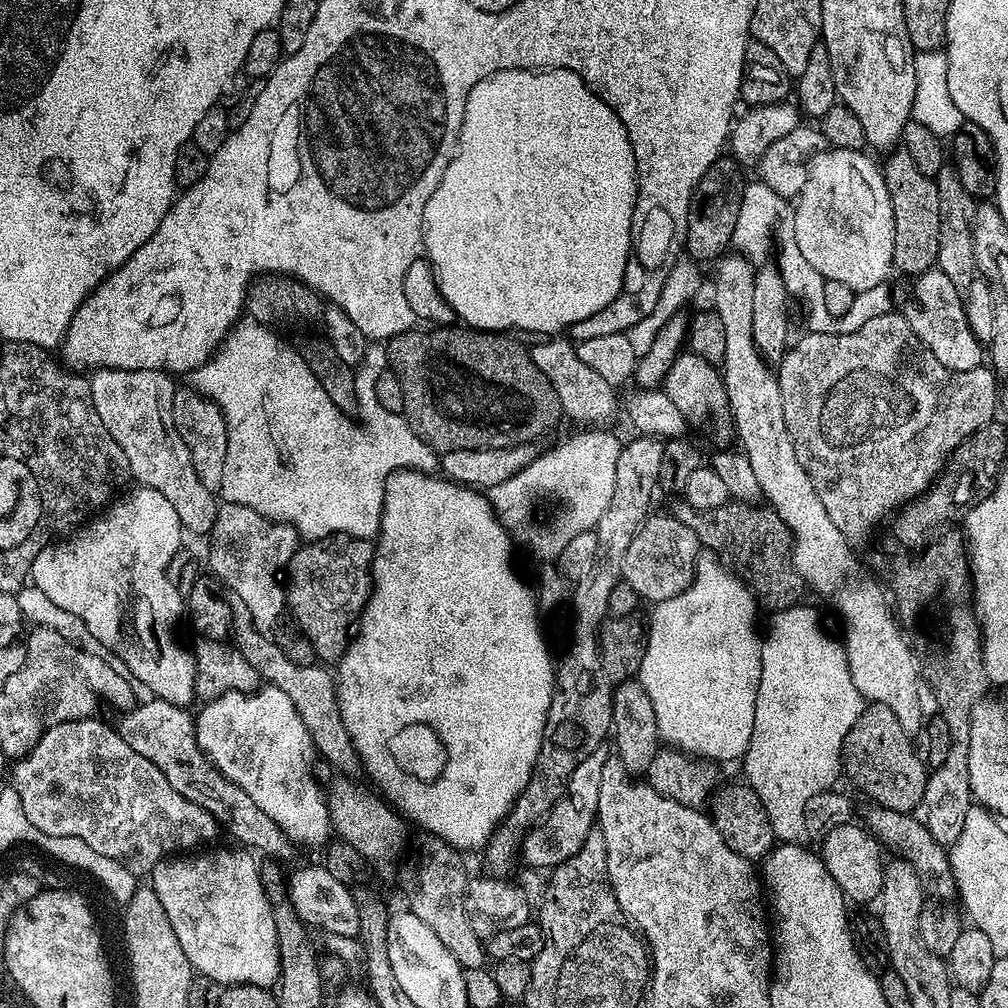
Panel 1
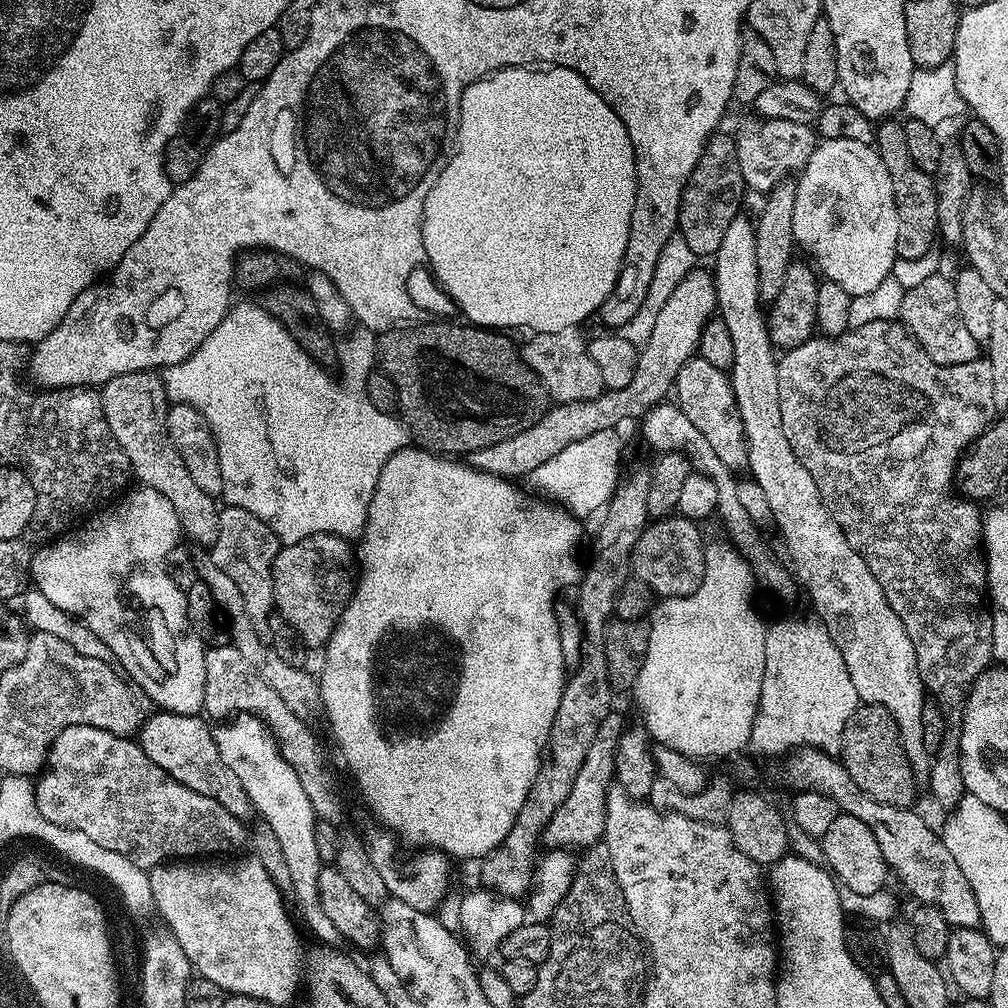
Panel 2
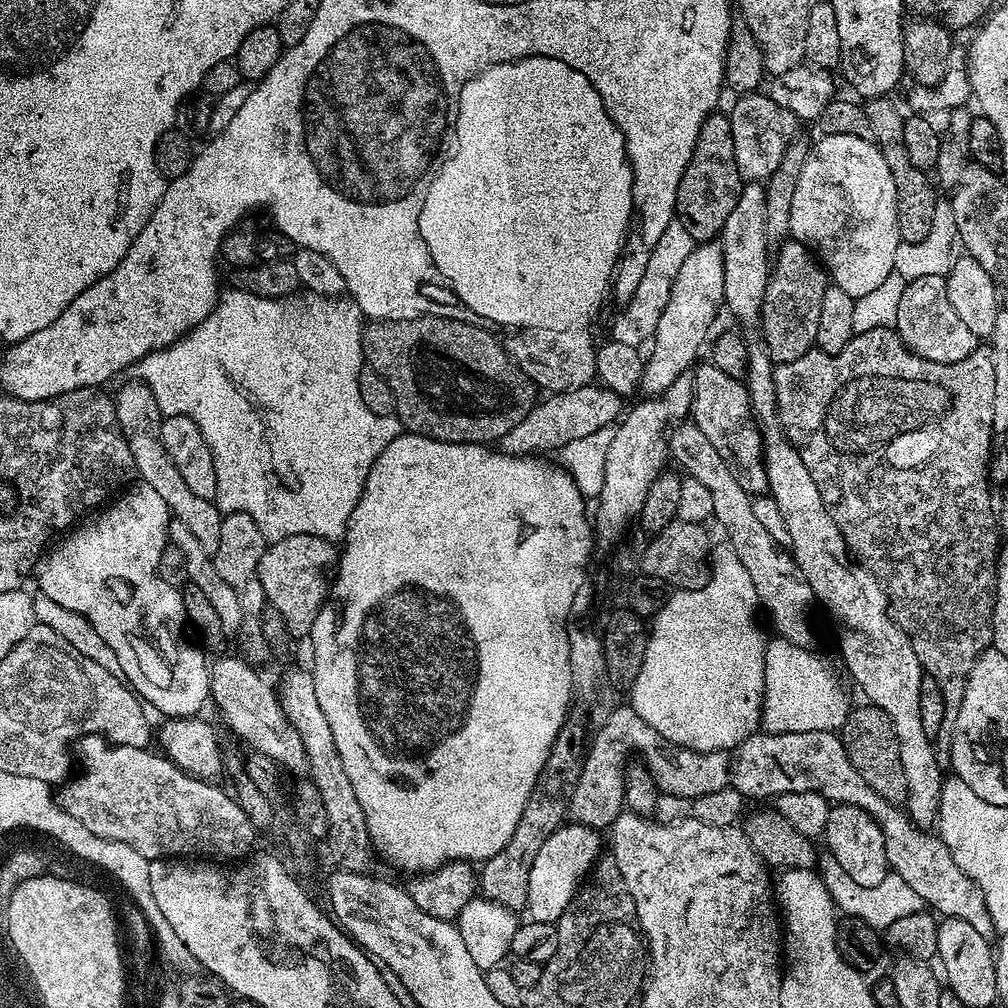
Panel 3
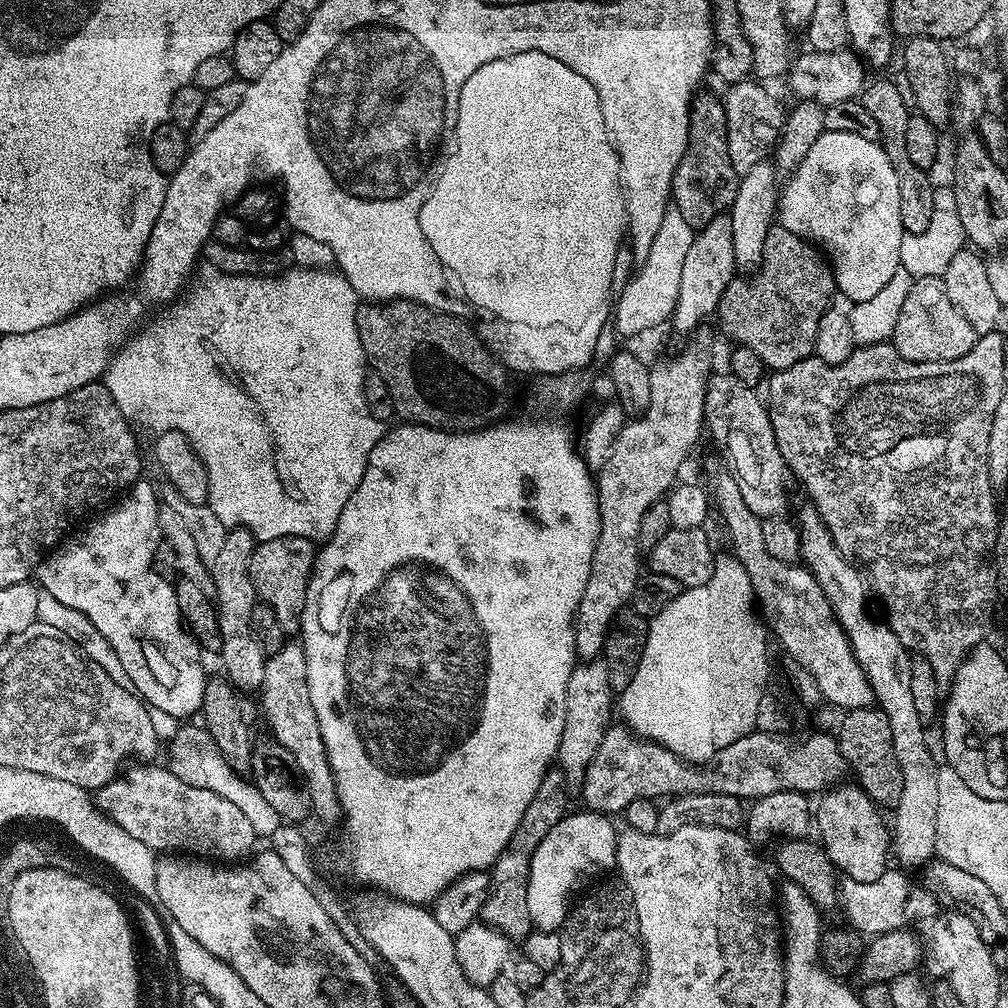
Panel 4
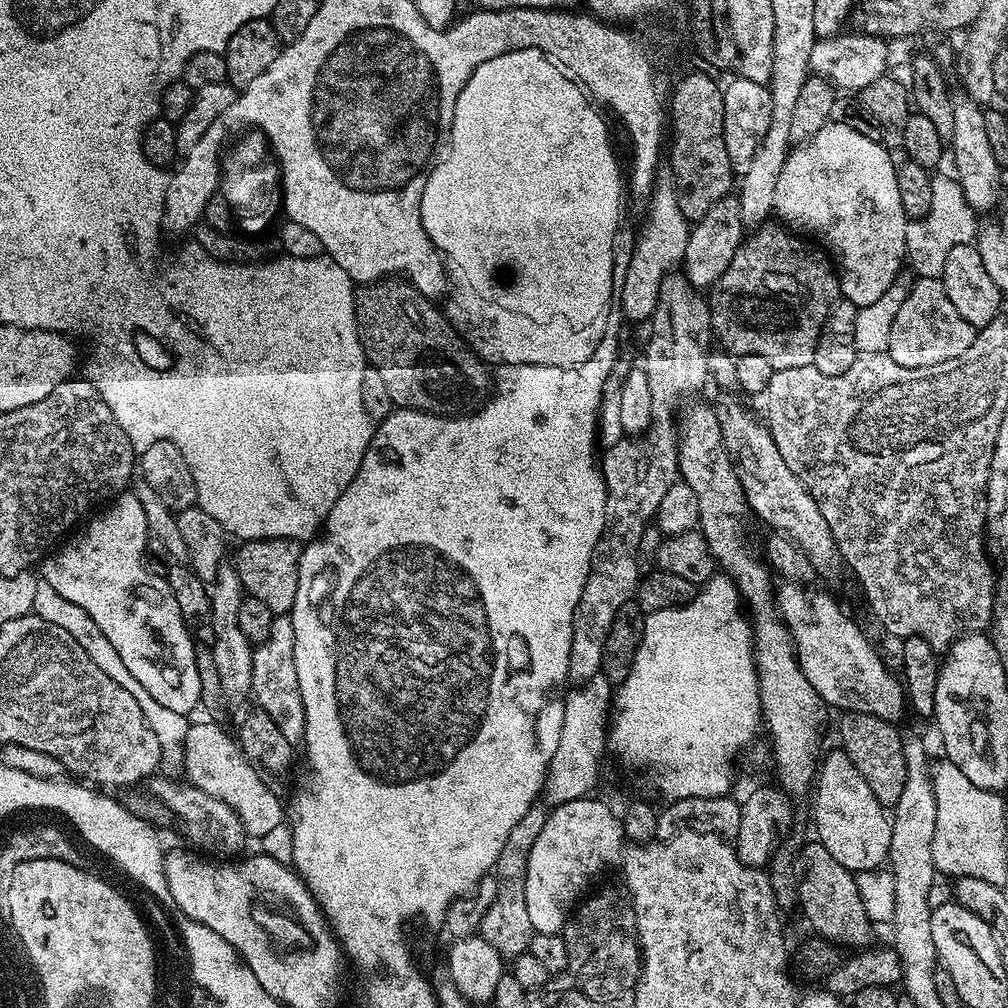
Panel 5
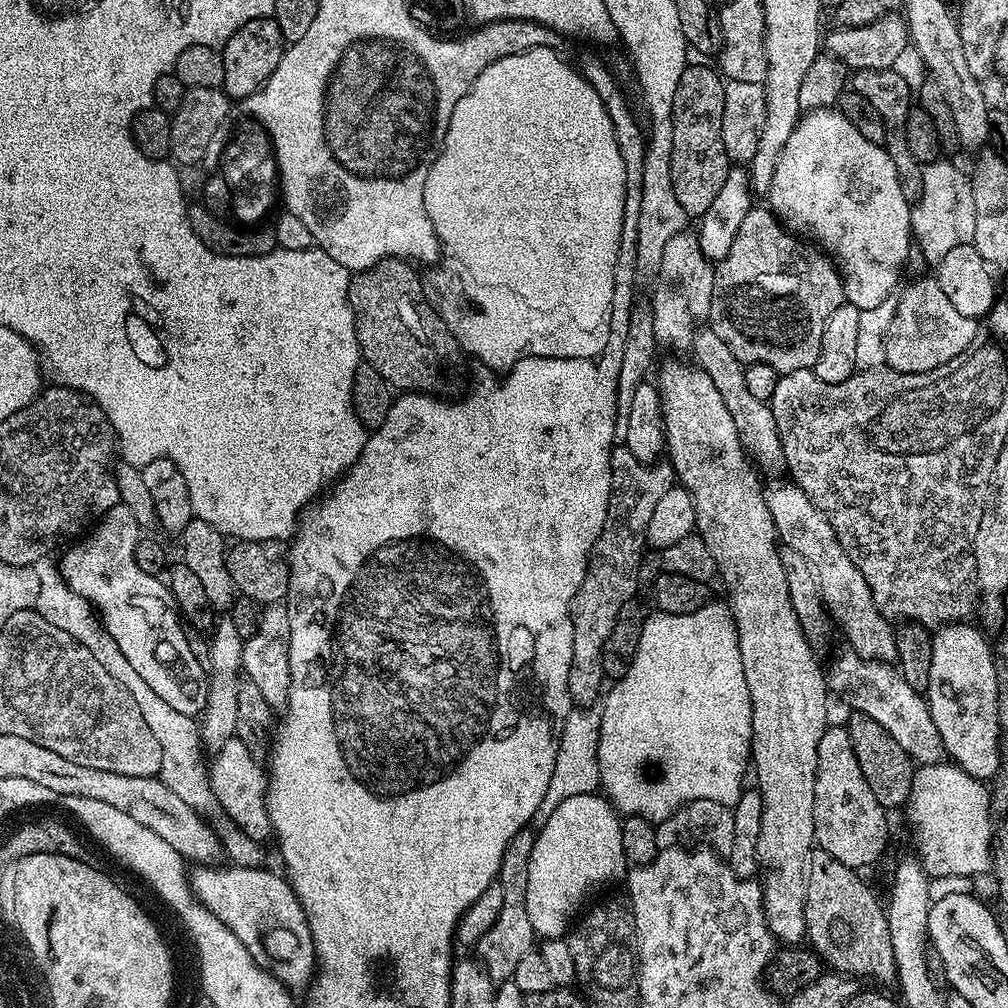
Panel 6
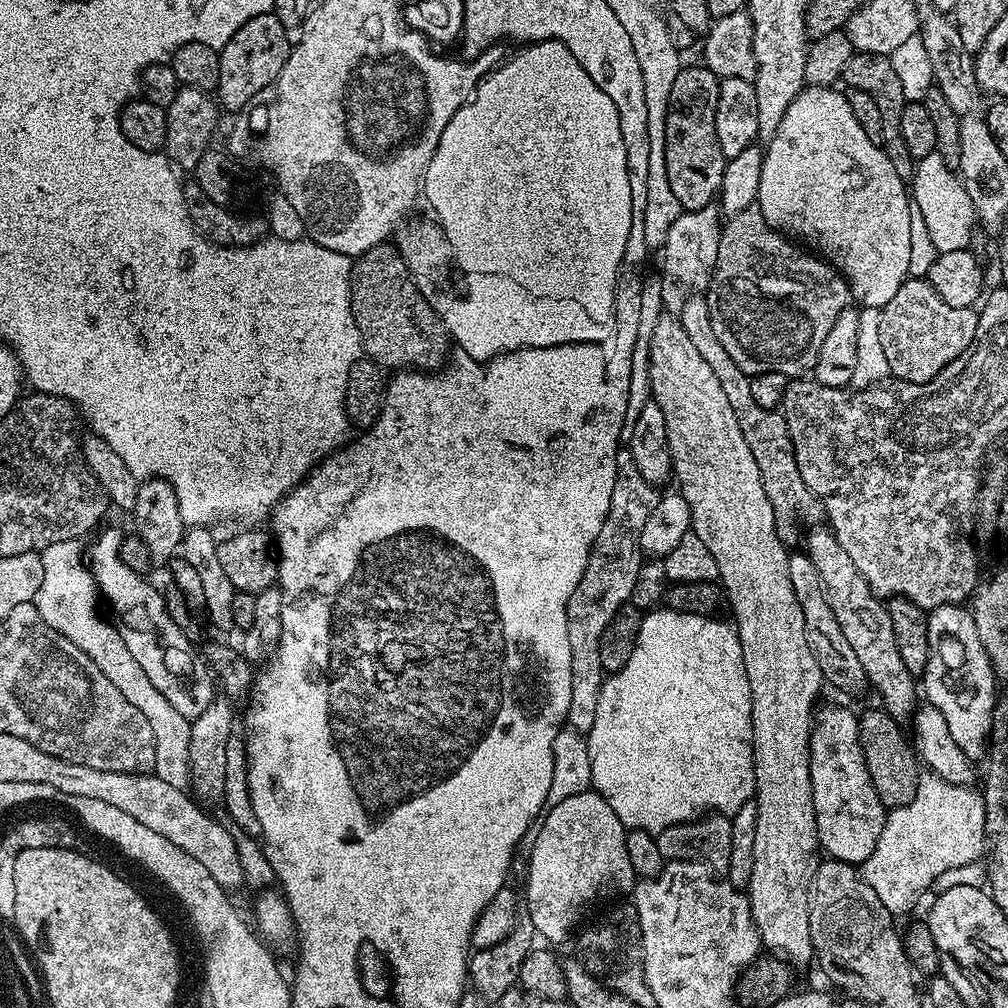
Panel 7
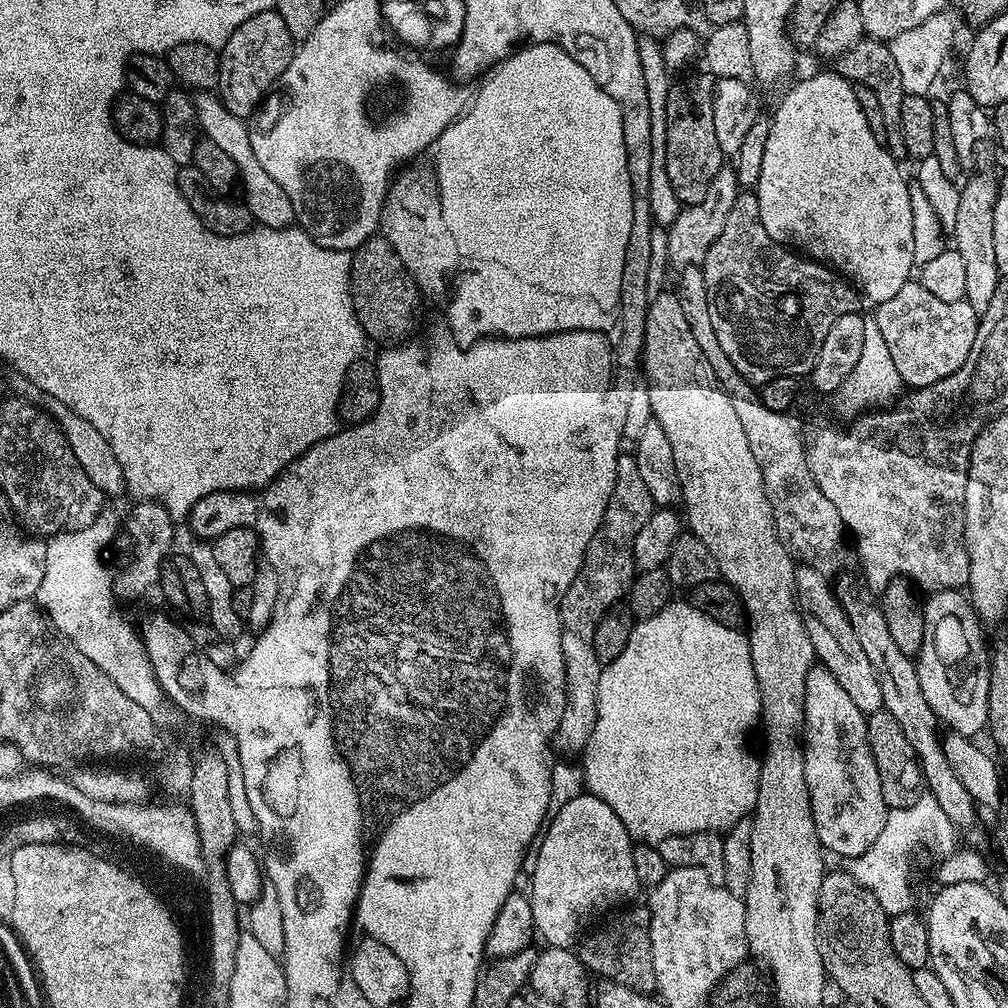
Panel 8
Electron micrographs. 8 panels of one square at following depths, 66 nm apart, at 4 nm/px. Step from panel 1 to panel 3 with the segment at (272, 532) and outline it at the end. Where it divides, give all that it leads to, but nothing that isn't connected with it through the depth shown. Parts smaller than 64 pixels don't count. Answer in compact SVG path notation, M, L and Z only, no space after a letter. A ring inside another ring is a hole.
M230 512L222 519L222 538L218 538L218 550L212 553L214 570L229 584L238 596L238 607L242 610L242 629L256 630L260 627L260 616L266 607L262 582L258 582L258 562L262 558L266 541L258 522L245 512Z

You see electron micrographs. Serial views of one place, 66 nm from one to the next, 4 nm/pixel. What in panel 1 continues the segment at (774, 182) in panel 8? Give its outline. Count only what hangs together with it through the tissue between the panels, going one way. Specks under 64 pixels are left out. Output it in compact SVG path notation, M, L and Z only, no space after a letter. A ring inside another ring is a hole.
M829 147L813 158L806 186L795 201L796 213L792 216L790 235L791 242L825 280L843 282L856 293L885 283L889 279L888 272L893 271L894 210L890 206L890 194L881 165L875 164L867 154L867 151L854 148Z

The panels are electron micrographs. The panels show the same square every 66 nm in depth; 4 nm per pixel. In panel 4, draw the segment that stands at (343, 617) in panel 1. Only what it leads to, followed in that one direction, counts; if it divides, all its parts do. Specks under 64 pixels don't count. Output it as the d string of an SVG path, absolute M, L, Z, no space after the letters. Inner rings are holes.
M297 536L261 540L252 551L250 582L254 582L259 603L270 606L270 610L278 614L278 622L285 633L296 634L300 631L300 615L306 602L308 579L312 576L317 551L317 545L311 539Z

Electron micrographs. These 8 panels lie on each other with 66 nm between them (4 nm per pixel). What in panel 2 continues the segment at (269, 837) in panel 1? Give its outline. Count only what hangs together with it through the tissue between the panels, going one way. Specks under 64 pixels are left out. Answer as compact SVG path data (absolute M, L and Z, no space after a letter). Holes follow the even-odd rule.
M163 710L153 711L153 716L143 721L138 733L140 749L170 778L182 782L182 786L190 786L198 794L206 794L206 798L214 798L220 806L226 806L230 814L247 821L248 815L254 812L246 790L242 790L242 781L236 777L234 770L222 762L222 754L218 754L216 737L213 729L208 728L209 721L203 715L187 716Z

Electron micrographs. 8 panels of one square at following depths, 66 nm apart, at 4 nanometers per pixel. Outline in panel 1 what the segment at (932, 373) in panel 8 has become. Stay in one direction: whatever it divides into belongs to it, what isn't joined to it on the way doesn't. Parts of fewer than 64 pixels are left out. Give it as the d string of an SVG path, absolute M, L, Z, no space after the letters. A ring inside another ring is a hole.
M937 266L915 277L911 281L912 297L902 305L902 311L910 330L914 330L921 345L927 352L934 354L942 366L955 372L974 370L985 363L986 348L974 330L970 330L961 289L959 292L955 282L943 271L943 267Z

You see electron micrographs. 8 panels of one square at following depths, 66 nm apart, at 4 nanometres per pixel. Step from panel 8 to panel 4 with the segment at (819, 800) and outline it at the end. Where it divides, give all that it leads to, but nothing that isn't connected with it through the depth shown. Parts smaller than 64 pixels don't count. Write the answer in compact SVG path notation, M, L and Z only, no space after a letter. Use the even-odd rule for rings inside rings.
M849 782L832 786L819 797L820 805L814 808L814 828L820 831L819 843L823 845L825 853L845 876L858 879L860 882L872 882L882 875L890 864L890 828L884 825L881 809L870 799L859 786Z

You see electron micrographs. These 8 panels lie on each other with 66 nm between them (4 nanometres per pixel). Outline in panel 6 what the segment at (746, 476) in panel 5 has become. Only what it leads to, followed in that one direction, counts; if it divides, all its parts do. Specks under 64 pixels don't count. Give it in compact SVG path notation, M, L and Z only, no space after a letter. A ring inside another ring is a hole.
M790 480L771 481L763 491L764 502L774 520L777 539L787 548L796 550L810 563L816 575L820 596L833 623L837 624L848 640L849 649L864 660L880 660L884 663L896 657L895 627L887 616L882 615L874 602L869 583L862 576L850 556L846 554L829 520L804 491Z

